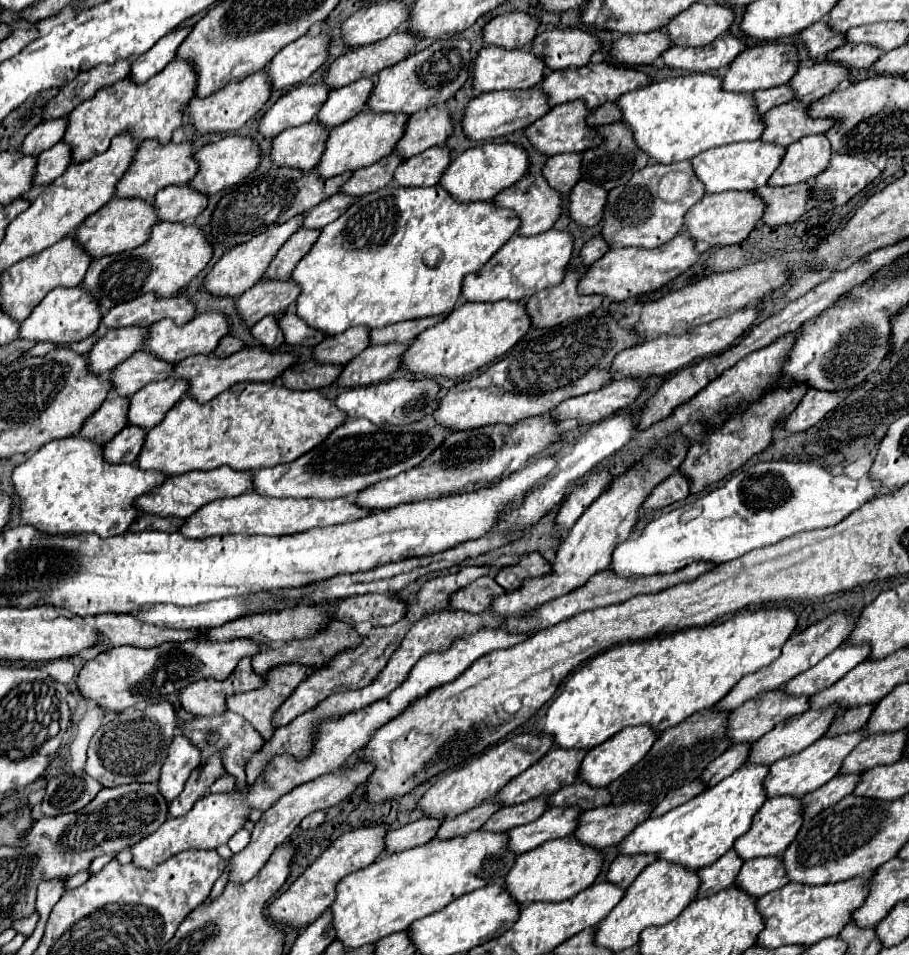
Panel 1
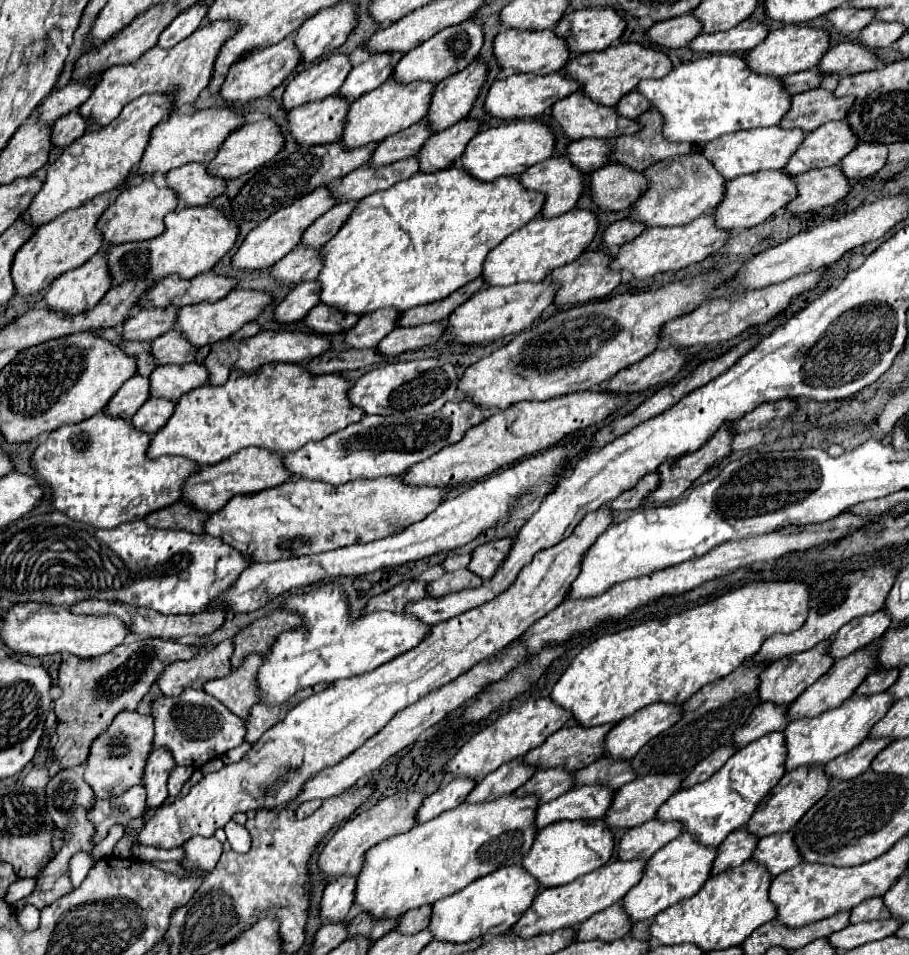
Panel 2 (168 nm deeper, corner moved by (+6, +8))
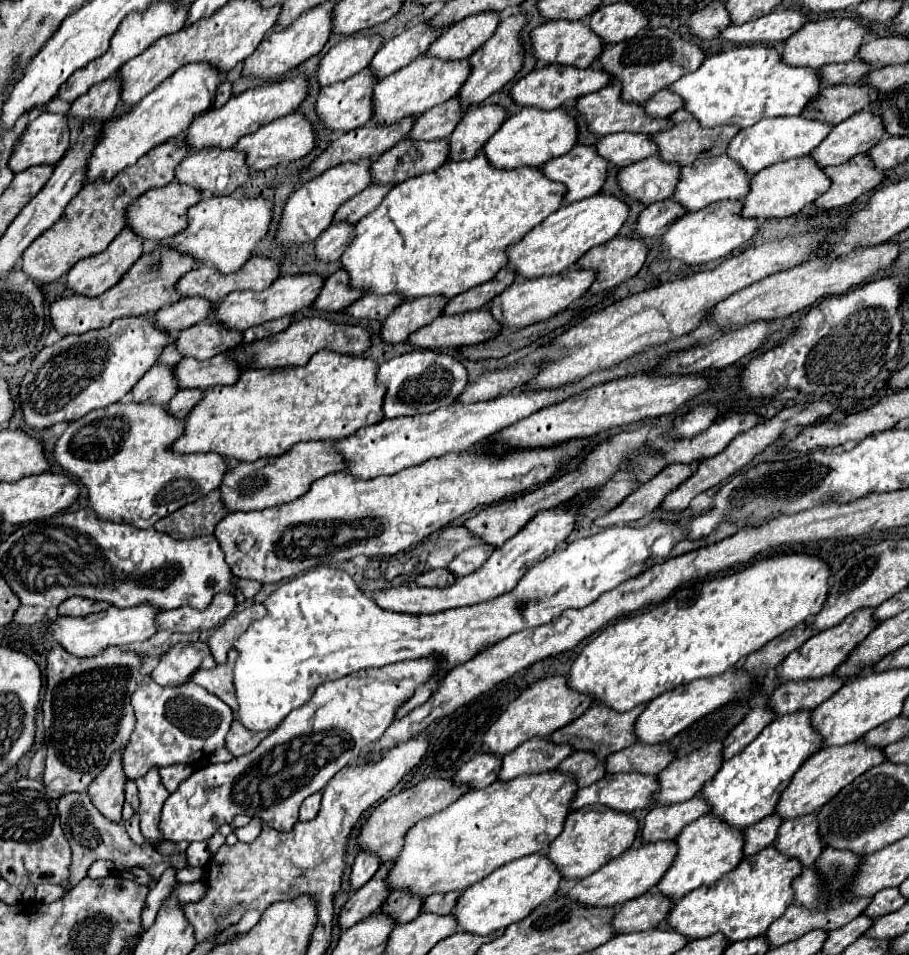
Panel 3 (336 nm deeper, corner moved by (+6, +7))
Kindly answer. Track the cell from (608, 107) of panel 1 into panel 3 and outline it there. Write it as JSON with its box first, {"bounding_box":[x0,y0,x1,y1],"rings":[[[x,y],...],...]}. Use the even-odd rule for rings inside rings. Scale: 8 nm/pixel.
{"bounding_box":[642,90,684,118],"rings":[[[660,90],[650,100],[646,100],[642,104],[642,108],[652,118],[668,118],[668,114],[676,112],[678,108],[682,108],[682,104],[684,102],[680,102],[680,98],[676,98],[674,94],[668,94],[666,90]]]}

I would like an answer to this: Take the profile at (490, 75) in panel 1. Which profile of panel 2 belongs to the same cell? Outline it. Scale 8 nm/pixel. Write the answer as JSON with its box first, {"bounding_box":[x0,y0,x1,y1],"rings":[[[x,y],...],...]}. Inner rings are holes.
{"bounding_box":[494,29,568,75],"rings":[[[508,29],[502,31],[494,39],[494,55],[502,69],[516,69],[520,73],[536,73],[536,75],[548,75],[554,71],[560,71],[568,59],[568,45],[560,41],[560,37],[554,35],[552,29],[542,29],[542,31],[520,31],[520,29]]]}

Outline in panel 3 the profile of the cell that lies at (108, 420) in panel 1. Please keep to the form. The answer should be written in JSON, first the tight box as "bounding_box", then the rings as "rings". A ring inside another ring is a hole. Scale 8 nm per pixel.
{"bounding_box":[132,366,176,404],"rings":[[[152,366],[132,388],[132,402],[148,404],[168,404],[176,394],[176,384],[172,382],[172,366]]]}

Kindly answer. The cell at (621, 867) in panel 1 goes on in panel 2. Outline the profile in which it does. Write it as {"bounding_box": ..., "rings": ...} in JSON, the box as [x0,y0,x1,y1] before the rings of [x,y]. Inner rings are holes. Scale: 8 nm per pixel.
{"bounding_box":[618,819,682,859],"rings":[[[652,819],[644,825],[632,827],[620,841],[618,857],[628,859],[650,859],[660,847],[664,847],[668,841],[676,839],[682,833],[682,827],[678,821],[660,821]]]}

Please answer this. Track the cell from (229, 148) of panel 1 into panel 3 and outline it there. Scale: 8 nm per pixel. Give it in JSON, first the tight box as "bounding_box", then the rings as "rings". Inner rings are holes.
{"bounding_box":[232,112,316,170],"rings":[[[292,112],[288,116],[282,116],[274,122],[270,122],[270,124],[260,126],[252,134],[242,136],[236,142],[236,146],[232,146],[232,148],[246,154],[246,164],[250,170],[266,170],[266,168],[272,168],[280,162],[292,162],[292,160],[304,158],[314,148],[314,142],[316,142],[316,138],[314,138],[310,124],[304,120],[302,114]]]}

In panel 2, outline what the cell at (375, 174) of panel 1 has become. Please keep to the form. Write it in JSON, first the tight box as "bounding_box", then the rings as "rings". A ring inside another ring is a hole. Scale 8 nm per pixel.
{"bounding_box":[370,119,432,165],"rings":[[[422,119],[420,123],[380,141],[370,159],[370,165],[390,165],[394,161],[418,155],[418,151],[422,149],[422,145],[428,141],[430,135],[432,135],[432,129],[428,121]]]}

